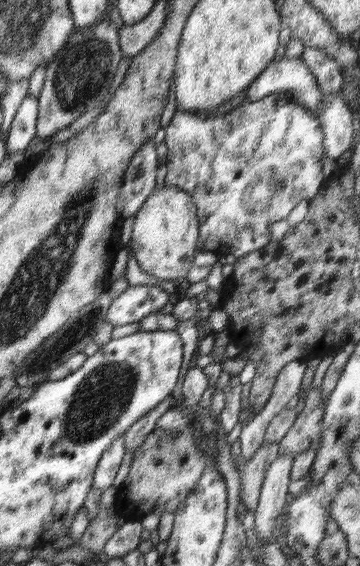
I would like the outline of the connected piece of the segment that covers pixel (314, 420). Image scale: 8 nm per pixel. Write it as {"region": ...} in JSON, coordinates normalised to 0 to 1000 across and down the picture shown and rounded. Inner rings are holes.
{"region":[[[878,684],[847,696],[853,703],[842,726],[828,730],[800,765],[772,783],[772,804],[831,804],[850,793],[883,795],[894,767],[894,740],[900,735],[892,684]]]}

